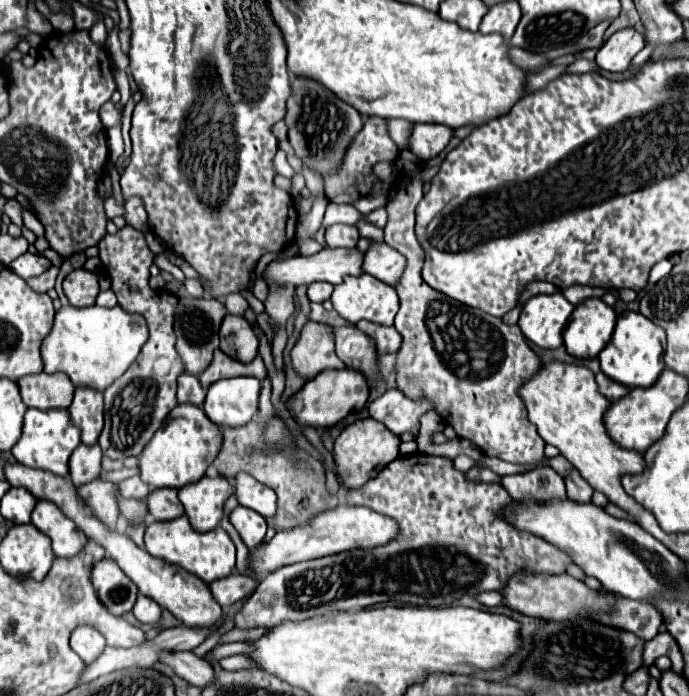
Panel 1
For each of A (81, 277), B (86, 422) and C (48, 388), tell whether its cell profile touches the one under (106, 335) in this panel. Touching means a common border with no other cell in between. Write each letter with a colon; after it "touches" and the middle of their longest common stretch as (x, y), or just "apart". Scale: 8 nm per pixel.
A: touches (82, 307)
B: touches (90, 387)
C: touches (64, 373)

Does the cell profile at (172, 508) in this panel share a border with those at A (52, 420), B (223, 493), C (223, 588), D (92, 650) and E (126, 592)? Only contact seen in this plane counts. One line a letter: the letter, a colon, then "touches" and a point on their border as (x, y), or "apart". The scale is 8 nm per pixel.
A: apart
B: touches (180, 502)
C: apart
D: apart
E: apart

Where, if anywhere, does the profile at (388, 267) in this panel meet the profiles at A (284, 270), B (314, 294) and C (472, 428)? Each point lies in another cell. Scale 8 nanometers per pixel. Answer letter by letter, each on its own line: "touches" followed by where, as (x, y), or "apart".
A: touches (362, 263)
B: apart
C: touches (402, 255)

